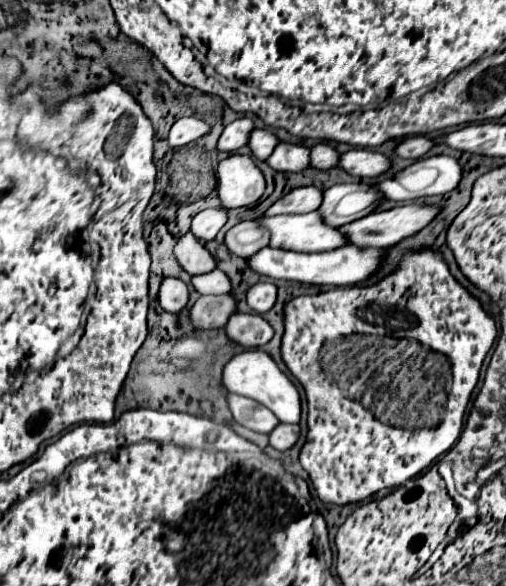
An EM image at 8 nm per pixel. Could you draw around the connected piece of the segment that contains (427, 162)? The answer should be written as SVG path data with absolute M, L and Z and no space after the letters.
M435 155L419 159L405 171L397 173L395 179L385 179L377 189L391 201L413 201L419 197L445 195L457 189L463 169L457 159L447 155Z

